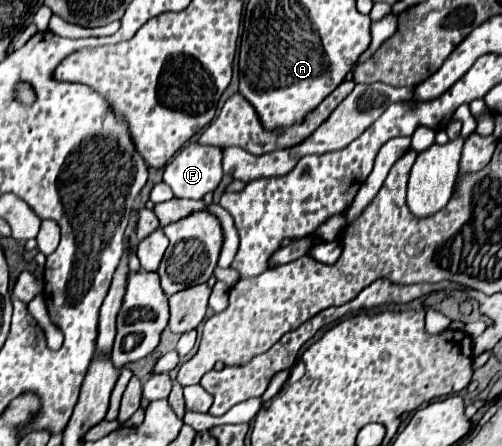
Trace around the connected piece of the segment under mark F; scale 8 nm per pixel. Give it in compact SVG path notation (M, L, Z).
M193 141L187 147L183 147L175 155L175 159L165 167L163 181L173 189L175 197L179 197L179 199L203 199L205 193L215 191L217 185L221 183L221 177L223 177L221 157L223 157L221 149Z

